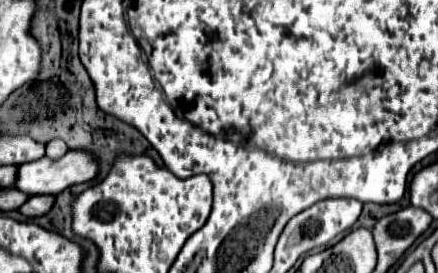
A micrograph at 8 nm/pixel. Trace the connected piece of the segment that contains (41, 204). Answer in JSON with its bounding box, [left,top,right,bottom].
[19,196,55,218]

